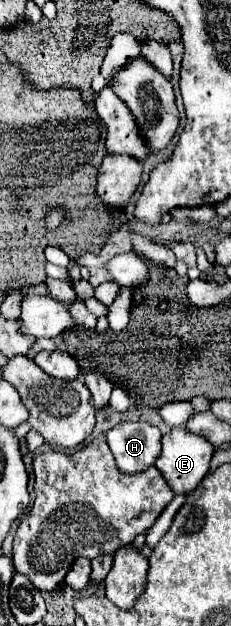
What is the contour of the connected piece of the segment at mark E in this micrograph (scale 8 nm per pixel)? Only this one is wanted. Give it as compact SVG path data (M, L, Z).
M172 428L172 432L162 436L162 452L156 458L156 468L162 472L162 476L166 478L170 488L174 488L176 494L184 494L184 492L192 492L202 482L202 478L210 468L212 454L214 454L214 446L206 438L186 432L184 428Z

